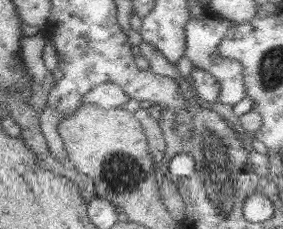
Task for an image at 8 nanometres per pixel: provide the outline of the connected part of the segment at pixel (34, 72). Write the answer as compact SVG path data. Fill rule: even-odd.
M42 30L36 35L21 37L21 53L27 69L31 73L31 88L33 92L41 89L45 76L50 73L44 66L44 60L42 60L46 35L47 33Z

